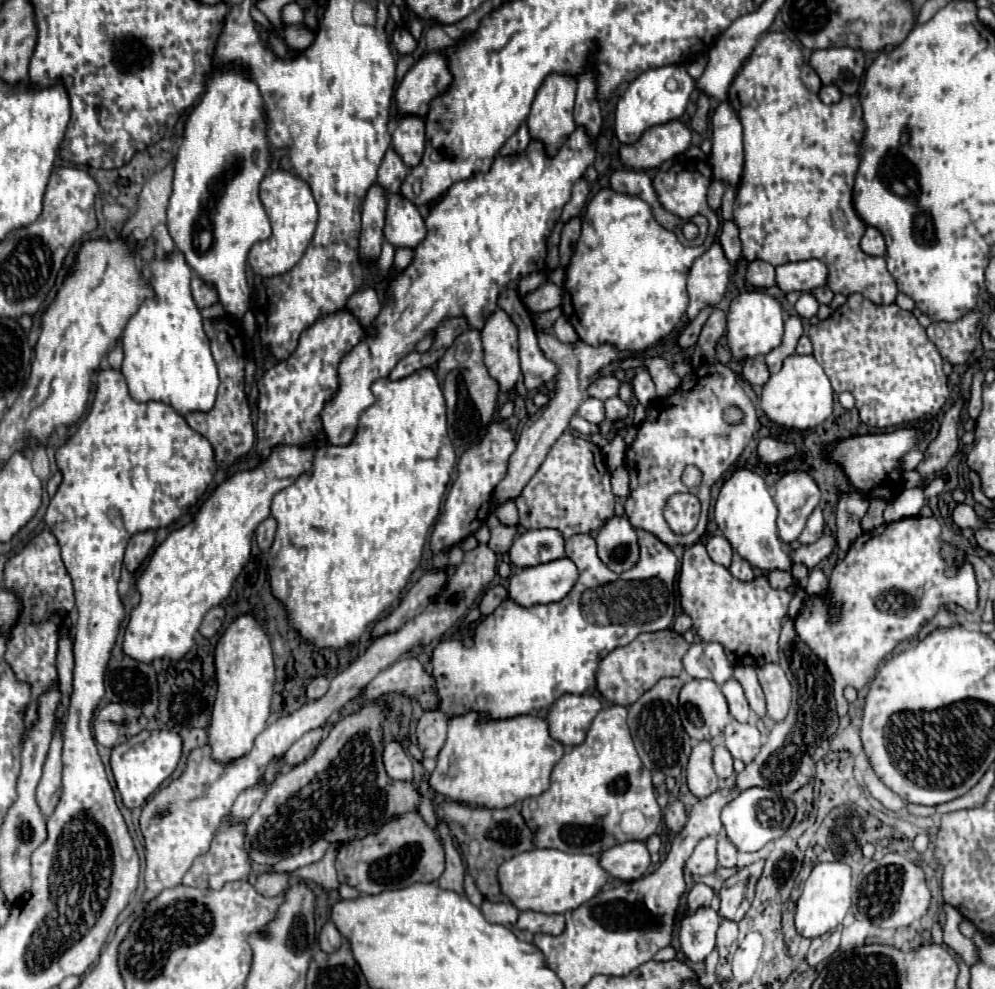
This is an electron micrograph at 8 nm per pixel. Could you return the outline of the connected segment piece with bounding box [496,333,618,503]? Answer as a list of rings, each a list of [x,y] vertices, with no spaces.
[[[538,333],[538,343],[540,343],[542,351],[546,353],[546,357],[554,359],[554,363],[558,365],[556,395],[550,399],[548,405],[540,407],[532,417],[528,417],[528,421],[526,421],[526,425],[524,425],[524,429],[520,433],[516,451],[510,457],[508,473],[496,485],[496,501],[498,503],[506,501],[506,499],[516,499],[520,495],[522,487],[530,481],[530,477],[538,471],[538,467],[546,459],[546,455],[548,455],[550,447],[554,445],[554,441],[568,429],[570,419],[576,415],[582,399],[586,397],[586,389],[590,385],[590,377],[618,357],[618,351],[614,347],[610,347],[610,345],[590,347],[590,345],[586,345],[582,341],[578,341],[574,345],[566,345],[566,343],[560,343],[552,333]]]

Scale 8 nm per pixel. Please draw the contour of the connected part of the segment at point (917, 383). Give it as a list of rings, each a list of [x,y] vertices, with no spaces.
[[[852,293],[842,307],[838,307],[828,319],[814,325],[808,335],[814,345],[814,357],[824,367],[832,389],[836,393],[850,391],[856,399],[860,419],[870,427],[884,429],[918,419],[930,419],[944,407],[950,395],[938,349],[934,343],[930,343],[930,339],[926,339],[926,331],[912,315],[912,311],[904,311],[896,303],[874,305],[860,293]]]

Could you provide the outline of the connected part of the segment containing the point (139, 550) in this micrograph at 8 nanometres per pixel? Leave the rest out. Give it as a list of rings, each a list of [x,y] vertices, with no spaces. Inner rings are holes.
[[[144,531],[144,533],[138,533],[130,539],[128,547],[126,547],[126,555],[124,555],[124,565],[130,573],[134,573],[142,561],[148,557],[150,549],[154,547],[154,533],[152,531]]]

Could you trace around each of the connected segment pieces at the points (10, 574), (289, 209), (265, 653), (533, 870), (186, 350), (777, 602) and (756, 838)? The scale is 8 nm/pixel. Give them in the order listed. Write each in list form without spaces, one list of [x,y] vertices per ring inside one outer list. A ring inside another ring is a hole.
[[[42,531],[34,541],[30,541],[24,551],[14,555],[4,569],[4,587],[14,591],[22,601],[22,613],[18,623],[14,625],[6,649],[6,663],[14,667],[18,679],[32,685],[32,703],[26,709],[26,723],[34,725],[38,711],[34,707],[34,699],[38,691],[46,691],[50,683],[58,677],[56,673],[56,653],[58,653],[58,633],[62,627],[62,619],[66,619],[74,609],[74,589],[72,579],[62,563],[58,541],[52,533]]]
[[[282,169],[272,171],[262,179],[260,201],[270,217],[272,235],[266,241],[258,241],[250,249],[248,263],[254,274],[274,277],[274,275],[282,275],[282,273],[290,271],[304,255],[304,251],[314,235],[314,229],[316,229],[318,209],[316,209],[314,197],[310,195],[310,187],[306,187],[306,183],[302,183],[302,179],[298,179],[294,173],[282,171]]]
[[[252,615],[238,617],[216,645],[218,693],[208,729],[210,757],[216,763],[232,763],[250,753],[254,739],[266,729],[274,693],[274,659],[266,633]]]
[[[532,849],[502,863],[498,869],[498,881],[502,893],[520,911],[532,909],[550,915],[574,911],[588,899],[596,897],[608,883],[608,873],[594,855],[572,855],[558,849]]]
[[[176,251],[170,259],[148,259],[146,261],[146,273],[148,279],[156,291],[154,297],[146,299],[142,307],[128,319],[122,335],[122,349],[124,349],[124,361],[122,361],[122,375],[128,383],[130,397],[134,401],[160,401],[170,405],[178,415],[194,413],[194,411],[210,411],[216,401],[216,391],[220,385],[218,369],[210,353],[210,343],[202,329],[202,317],[200,309],[196,307],[190,291],[190,277],[192,271],[180,251]]]
[[[702,543],[684,549],[680,571],[680,601],[686,615],[692,617],[694,629],[702,641],[718,641],[726,649],[732,665],[778,663],[778,633],[788,613],[792,587],[786,591],[772,589],[766,575],[752,581],[738,581],[730,569],[714,563]]]
[[[750,787],[742,791],[722,809],[722,823],[726,827],[728,839],[736,845],[738,851],[758,851],[768,841],[778,839],[792,825],[796,815],[796,805],[792,799],[782,799],[776,791],[766,787]]]

